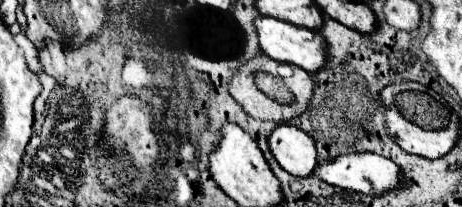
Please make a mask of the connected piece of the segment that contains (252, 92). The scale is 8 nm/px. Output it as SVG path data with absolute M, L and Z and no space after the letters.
M266 54L246 62L242 66L242 72L236 72L234 80L230 82L230 94L240 102L240 106L246 110L246 114L250 114L252 118L284 124L284 122L298 118L308 108L310 98L296 98L294 104L282 106L282 104L270 100L262 90L258 90L258 86L254 84L254 74L258 70L264 70L266 74L278 76L278 66L280 66L280 62L270 60Z

